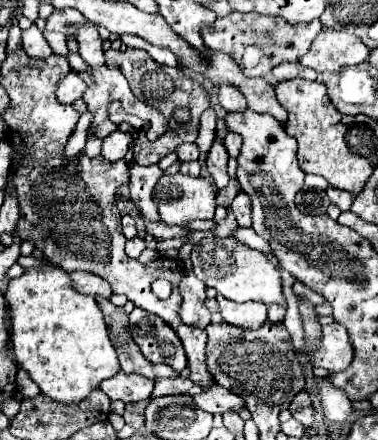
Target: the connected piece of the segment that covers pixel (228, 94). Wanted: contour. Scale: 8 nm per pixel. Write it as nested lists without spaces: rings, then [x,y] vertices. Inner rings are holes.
[[[221,84],[219,86],[219,104],[227,110],[227,112],[241,112],[241,110],[247,110],[247,102],[245,98],[241,96],[241,92],[233,86],[225,86]]]

